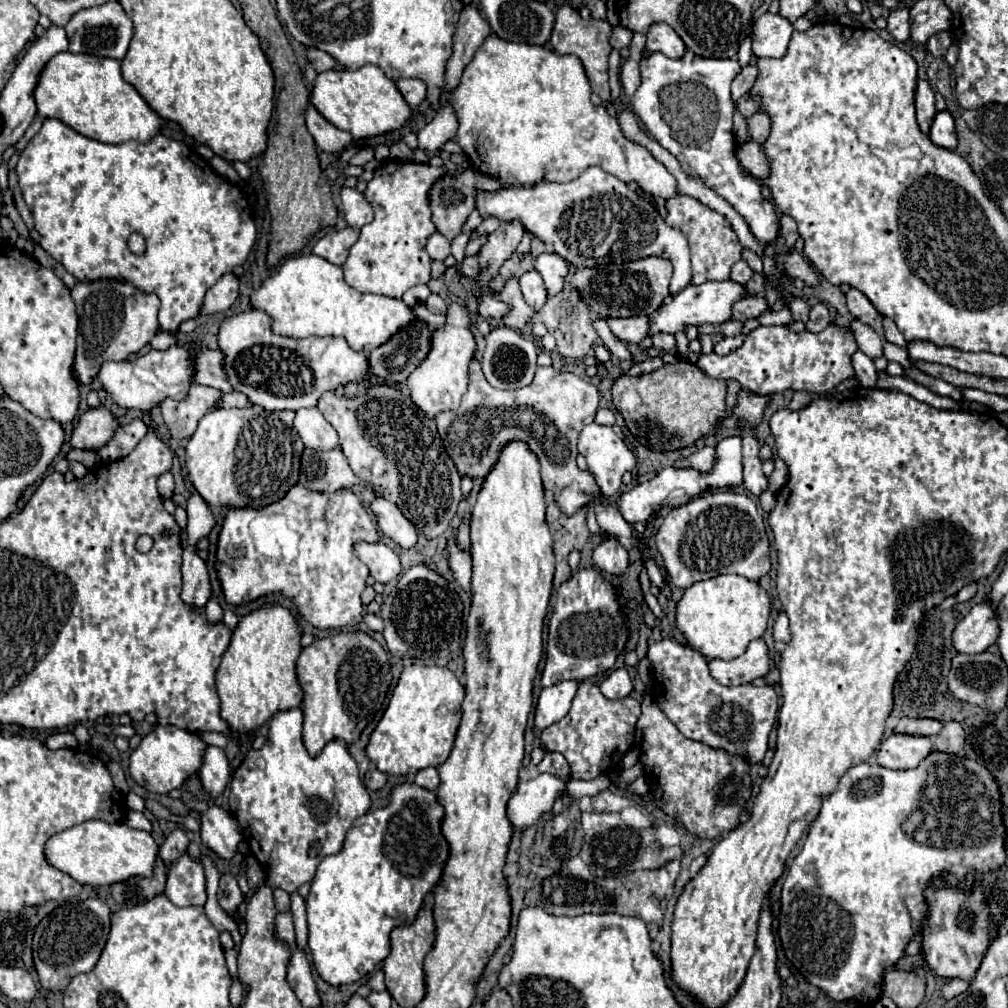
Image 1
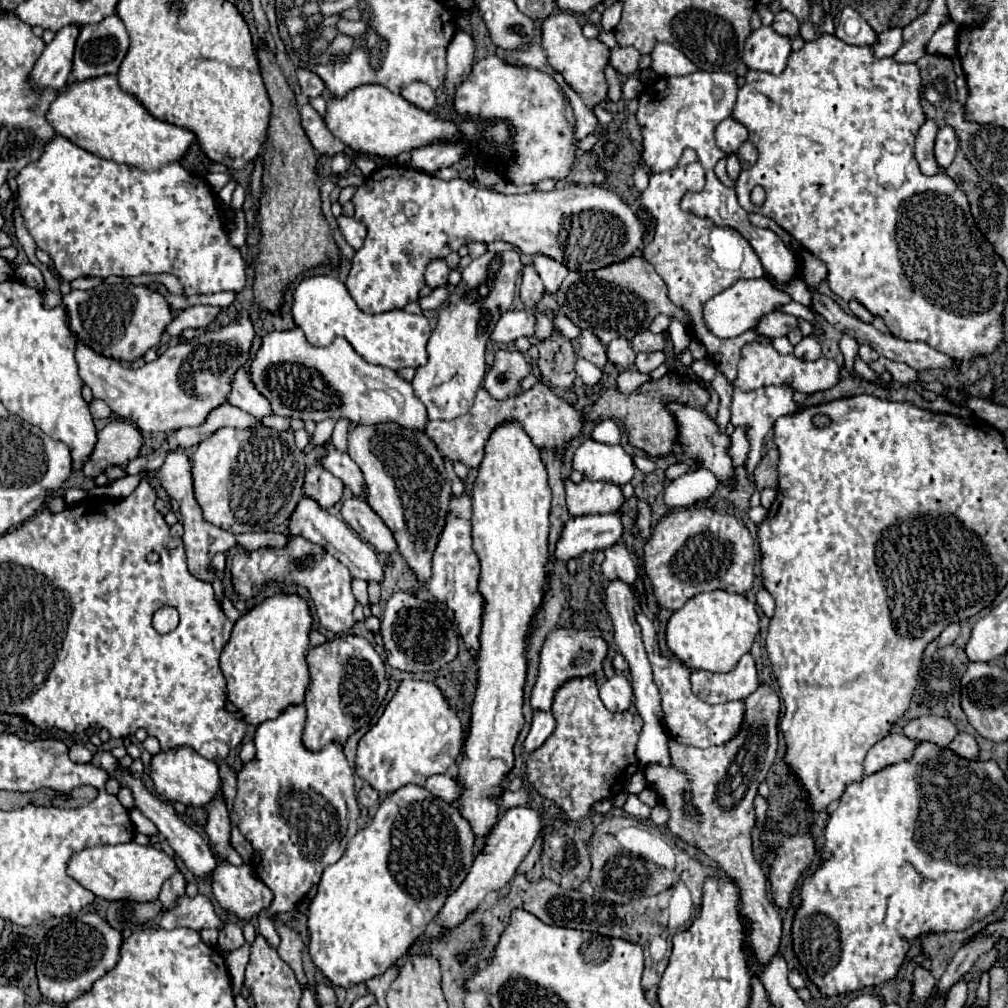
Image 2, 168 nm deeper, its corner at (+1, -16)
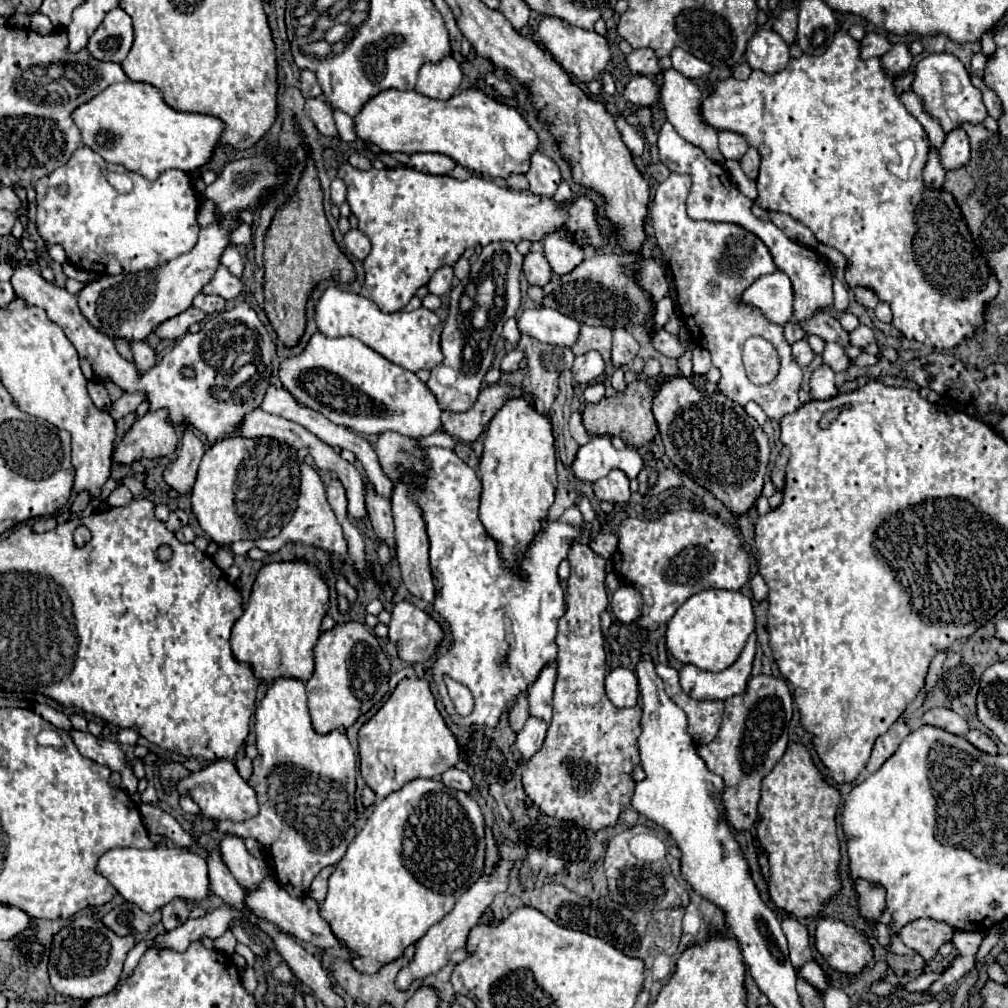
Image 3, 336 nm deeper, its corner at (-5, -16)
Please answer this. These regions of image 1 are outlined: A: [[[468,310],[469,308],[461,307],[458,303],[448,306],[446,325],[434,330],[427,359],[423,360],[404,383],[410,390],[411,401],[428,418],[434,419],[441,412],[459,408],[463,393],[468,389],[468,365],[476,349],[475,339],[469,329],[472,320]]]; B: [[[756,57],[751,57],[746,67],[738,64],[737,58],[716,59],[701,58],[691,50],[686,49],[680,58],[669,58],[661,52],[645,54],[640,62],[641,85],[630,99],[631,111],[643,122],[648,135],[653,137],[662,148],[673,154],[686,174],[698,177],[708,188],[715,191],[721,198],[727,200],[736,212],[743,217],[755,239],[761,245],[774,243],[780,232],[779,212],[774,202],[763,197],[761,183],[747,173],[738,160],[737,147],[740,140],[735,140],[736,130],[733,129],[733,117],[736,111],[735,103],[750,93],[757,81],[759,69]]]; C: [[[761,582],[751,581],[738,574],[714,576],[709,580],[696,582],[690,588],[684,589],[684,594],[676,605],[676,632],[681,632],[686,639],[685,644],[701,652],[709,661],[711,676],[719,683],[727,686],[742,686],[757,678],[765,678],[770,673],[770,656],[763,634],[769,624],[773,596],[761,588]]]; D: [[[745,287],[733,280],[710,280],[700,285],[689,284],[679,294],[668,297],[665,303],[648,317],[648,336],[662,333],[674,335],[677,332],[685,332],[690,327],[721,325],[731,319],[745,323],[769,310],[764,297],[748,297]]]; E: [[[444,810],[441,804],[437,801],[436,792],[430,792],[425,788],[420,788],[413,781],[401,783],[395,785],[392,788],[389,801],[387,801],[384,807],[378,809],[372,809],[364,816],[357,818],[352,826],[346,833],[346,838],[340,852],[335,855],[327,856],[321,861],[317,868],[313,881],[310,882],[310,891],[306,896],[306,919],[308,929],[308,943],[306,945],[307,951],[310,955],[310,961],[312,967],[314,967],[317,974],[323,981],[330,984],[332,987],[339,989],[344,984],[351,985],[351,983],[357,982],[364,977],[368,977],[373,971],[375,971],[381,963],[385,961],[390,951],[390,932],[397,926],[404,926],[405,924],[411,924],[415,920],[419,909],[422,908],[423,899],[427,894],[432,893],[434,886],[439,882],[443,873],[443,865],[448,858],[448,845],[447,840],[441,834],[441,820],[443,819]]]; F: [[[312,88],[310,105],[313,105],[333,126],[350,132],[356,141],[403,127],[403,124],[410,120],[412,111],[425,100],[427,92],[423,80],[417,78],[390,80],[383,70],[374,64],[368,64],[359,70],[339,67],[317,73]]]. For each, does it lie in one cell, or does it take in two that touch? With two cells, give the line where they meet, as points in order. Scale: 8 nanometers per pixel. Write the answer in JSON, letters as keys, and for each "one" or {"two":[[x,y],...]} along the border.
{"A":"one","B":{"two":[[742,67],[730,83],[730,98],[734,104]]},"C":{"two":[[762,637],[754,639],[742,653],[735,657],[727,660],[720,658],[710,660]]},"D":{"two":[[747,296],[737,300],[731,306],[731,318]]},"E":"one","F":{"two":[[395,81],[396,89],[404,101],[413,109]]}}

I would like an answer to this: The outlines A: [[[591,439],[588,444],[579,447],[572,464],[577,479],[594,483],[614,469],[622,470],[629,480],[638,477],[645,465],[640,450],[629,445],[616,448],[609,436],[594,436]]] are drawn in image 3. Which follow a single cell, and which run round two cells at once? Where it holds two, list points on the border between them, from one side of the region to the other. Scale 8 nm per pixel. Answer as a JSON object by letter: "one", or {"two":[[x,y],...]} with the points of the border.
{"A":"one"}

